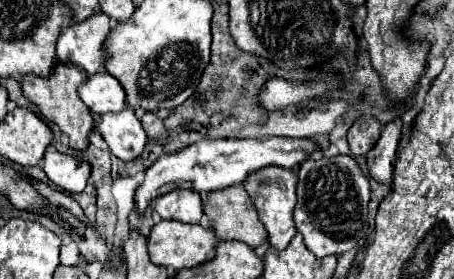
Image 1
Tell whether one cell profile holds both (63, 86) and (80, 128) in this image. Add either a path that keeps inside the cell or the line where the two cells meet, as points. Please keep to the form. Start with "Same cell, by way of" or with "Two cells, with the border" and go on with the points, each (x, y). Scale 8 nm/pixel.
Same cell, by way of (64, 104)

